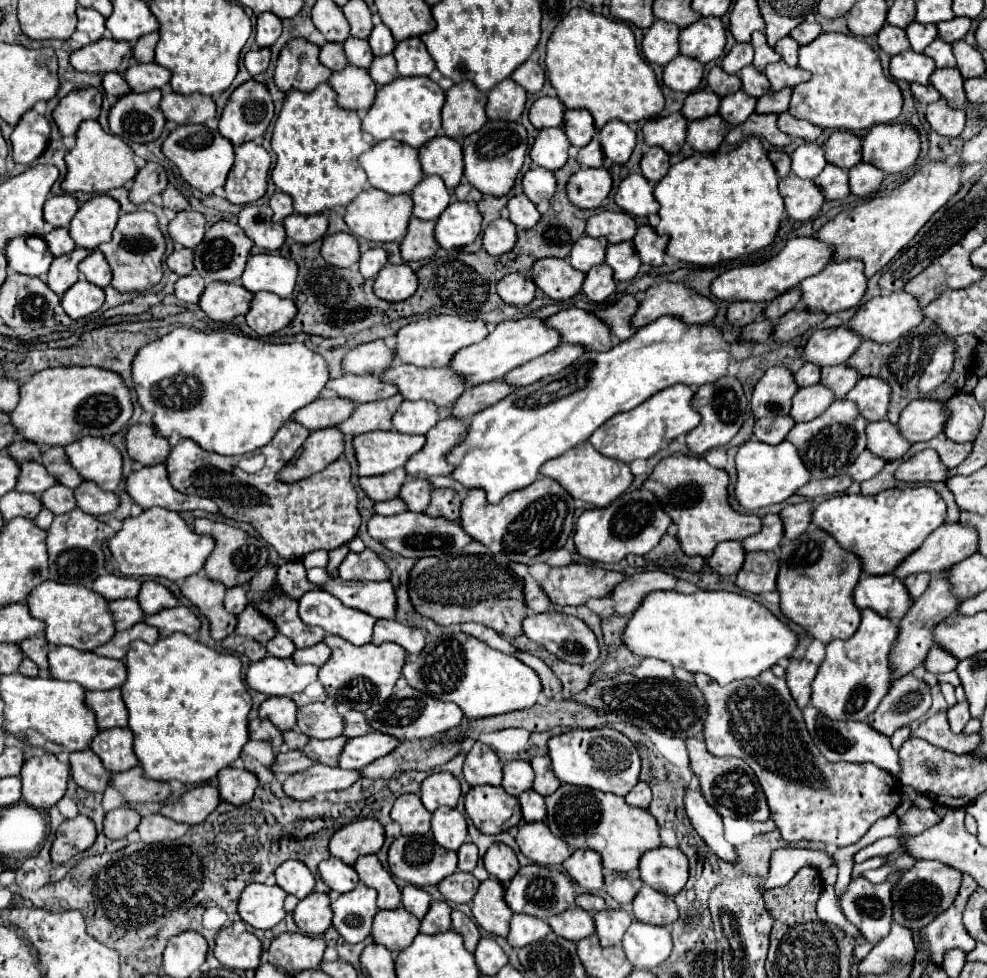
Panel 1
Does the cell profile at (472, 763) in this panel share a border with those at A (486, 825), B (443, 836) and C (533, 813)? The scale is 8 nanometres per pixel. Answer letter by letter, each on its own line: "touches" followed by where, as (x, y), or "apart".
A: touches (485, 784)
B: apart
C: apart

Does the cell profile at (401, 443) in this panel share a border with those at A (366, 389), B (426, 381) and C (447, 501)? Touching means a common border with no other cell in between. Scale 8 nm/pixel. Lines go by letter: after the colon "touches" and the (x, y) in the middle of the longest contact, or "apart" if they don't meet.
A: apart
B: apart
C: apart

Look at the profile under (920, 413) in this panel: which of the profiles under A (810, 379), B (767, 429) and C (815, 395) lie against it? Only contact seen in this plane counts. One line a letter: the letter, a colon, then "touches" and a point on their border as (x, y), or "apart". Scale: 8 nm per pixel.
A: apart
B: apart
C: apart

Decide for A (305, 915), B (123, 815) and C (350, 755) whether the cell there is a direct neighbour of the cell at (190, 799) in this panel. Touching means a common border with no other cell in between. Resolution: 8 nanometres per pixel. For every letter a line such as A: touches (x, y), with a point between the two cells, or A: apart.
A: apart
B: apart
C: apart

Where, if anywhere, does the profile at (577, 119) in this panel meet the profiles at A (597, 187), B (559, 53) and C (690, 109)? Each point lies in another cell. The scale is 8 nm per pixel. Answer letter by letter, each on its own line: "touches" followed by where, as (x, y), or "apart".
A: apart
B: touches (587, 111)
C: apart

